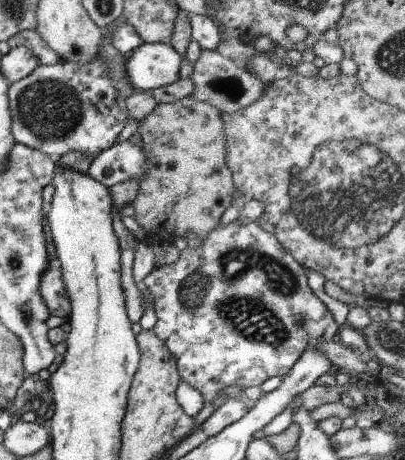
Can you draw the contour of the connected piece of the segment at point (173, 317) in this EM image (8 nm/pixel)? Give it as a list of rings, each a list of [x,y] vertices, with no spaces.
[[[232,221],[224,227],[218,225],[211,232],[208,232],[197,249],[186,247],[179,252],[178,259],[174,263],[169,266],[158,265],[153,267],[144,276],[142,281],[149,289],[150,295],[154,297],[153,308],[157,317],[152,331],[160,341],[164,342],[164,345],[176,360],[177,370],[182,381],[192,386],[203,397],[203,408],[192,418],[196,424],[201,424],[215,410],[212,400],[223,387],[226,388],[229,385],[237,385],[241,388],[259,386],[269,377],[283,378],[293,366],[293,363],[296,363],[301,353],[310,345],[314,345],[318,341],[328,342],[337,339],[337,333],[341,327],[336,323],[332,314],[327,311],[325,305],[310,291],[304,271],[305,268],[296,263],[296,260],[278,243],[273,234],[264,231],[254,222],[248,221],[246,225],[239,225],[236,221]]]

